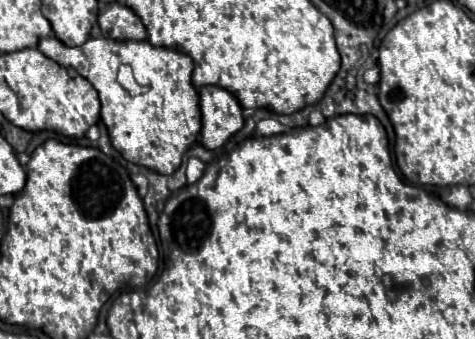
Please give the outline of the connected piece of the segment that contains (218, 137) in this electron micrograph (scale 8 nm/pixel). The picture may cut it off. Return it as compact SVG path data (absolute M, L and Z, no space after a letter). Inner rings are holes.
M199 88L201 144L207 150L221 148L229 136L243 128L241 106L223 88Z

